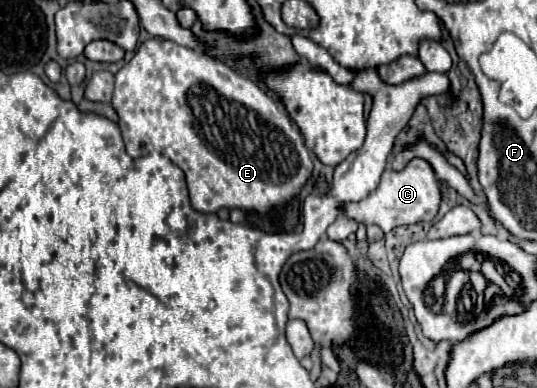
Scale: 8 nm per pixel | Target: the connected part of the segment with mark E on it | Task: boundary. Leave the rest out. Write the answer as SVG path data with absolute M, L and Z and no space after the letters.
M148 39L146 43L140 45L140 49L136 51L136 55L132 57L132 61L128 61L116 75L116 87L114 87L114 95L112 95L112 105L118 111L118 125L122 129L122 139L126 145L126 153L134 157L134 151L158 151L162 155L166 155L174 165L178 165L184 173L186 173L186 181L188 181L188 189L190 189L190 201L192 207L200 213L216 213L218 209L226 207L226 209L246 209L246 211L258 211L258 213L268 213L274 207L282 207L286 205L292 197L298 195L300 187L310 179L312 175L312 157L310 151L306 149L300 131L292 125L288 113L268 95L264 93L254 81L250 81L248 77L236 73L234 69L226 67L222 61L212 59L208 55L204 55L202 51L196 49L188 49L182 45L176 45L174 41L162 41L162 39Z

